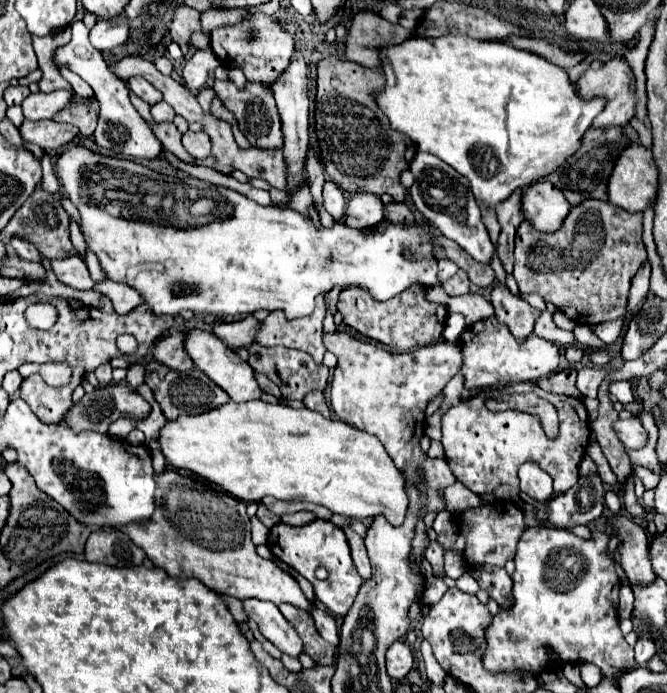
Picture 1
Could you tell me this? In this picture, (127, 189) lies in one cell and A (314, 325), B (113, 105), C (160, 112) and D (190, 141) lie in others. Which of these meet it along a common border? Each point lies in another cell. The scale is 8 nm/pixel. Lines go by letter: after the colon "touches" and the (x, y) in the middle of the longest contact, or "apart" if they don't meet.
A: touches (298, 317)
B: touches (118, 157)
C: apart
D: apart

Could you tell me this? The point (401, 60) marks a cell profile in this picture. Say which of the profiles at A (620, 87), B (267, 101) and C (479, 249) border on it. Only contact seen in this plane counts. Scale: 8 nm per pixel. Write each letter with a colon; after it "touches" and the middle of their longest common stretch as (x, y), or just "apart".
A: touches (588, 100)
B: apart
C: touches (453, 168)

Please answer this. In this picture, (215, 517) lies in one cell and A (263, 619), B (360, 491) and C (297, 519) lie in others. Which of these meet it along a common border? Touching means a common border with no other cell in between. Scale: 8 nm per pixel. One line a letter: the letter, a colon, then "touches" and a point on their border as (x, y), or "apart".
A: touches (260, 599)
B: touches (220, 487)
C: apart

